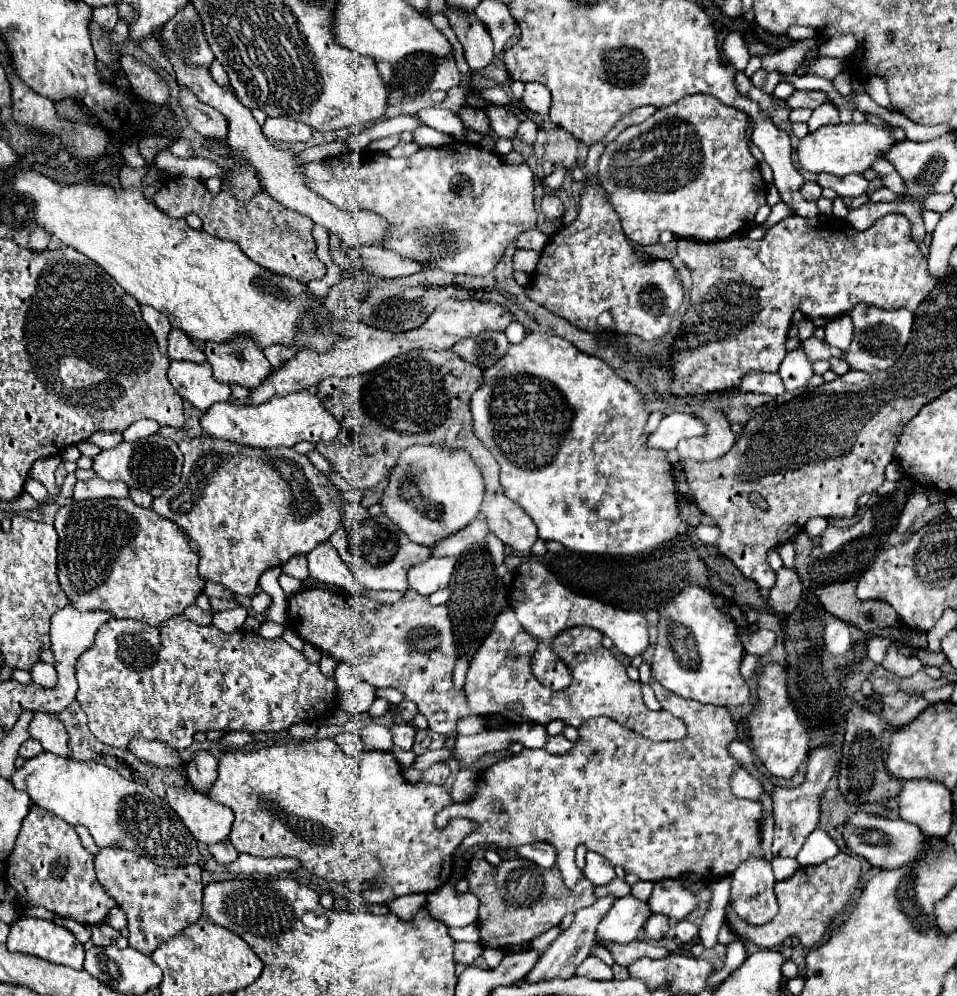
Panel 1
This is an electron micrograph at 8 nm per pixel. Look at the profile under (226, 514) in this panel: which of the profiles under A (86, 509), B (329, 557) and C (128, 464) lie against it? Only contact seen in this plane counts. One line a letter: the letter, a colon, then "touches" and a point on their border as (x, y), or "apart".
A: touches (168, 520)
B: touches (316, 546)
C: touches (180, 472)

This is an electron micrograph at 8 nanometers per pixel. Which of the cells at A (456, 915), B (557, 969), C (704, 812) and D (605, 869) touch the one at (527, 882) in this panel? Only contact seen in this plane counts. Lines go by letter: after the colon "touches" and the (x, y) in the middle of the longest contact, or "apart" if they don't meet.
A: touches (479, 903)
B: touches (585, 907)
C: touches (563, 879)
D: touches (589, 881)

